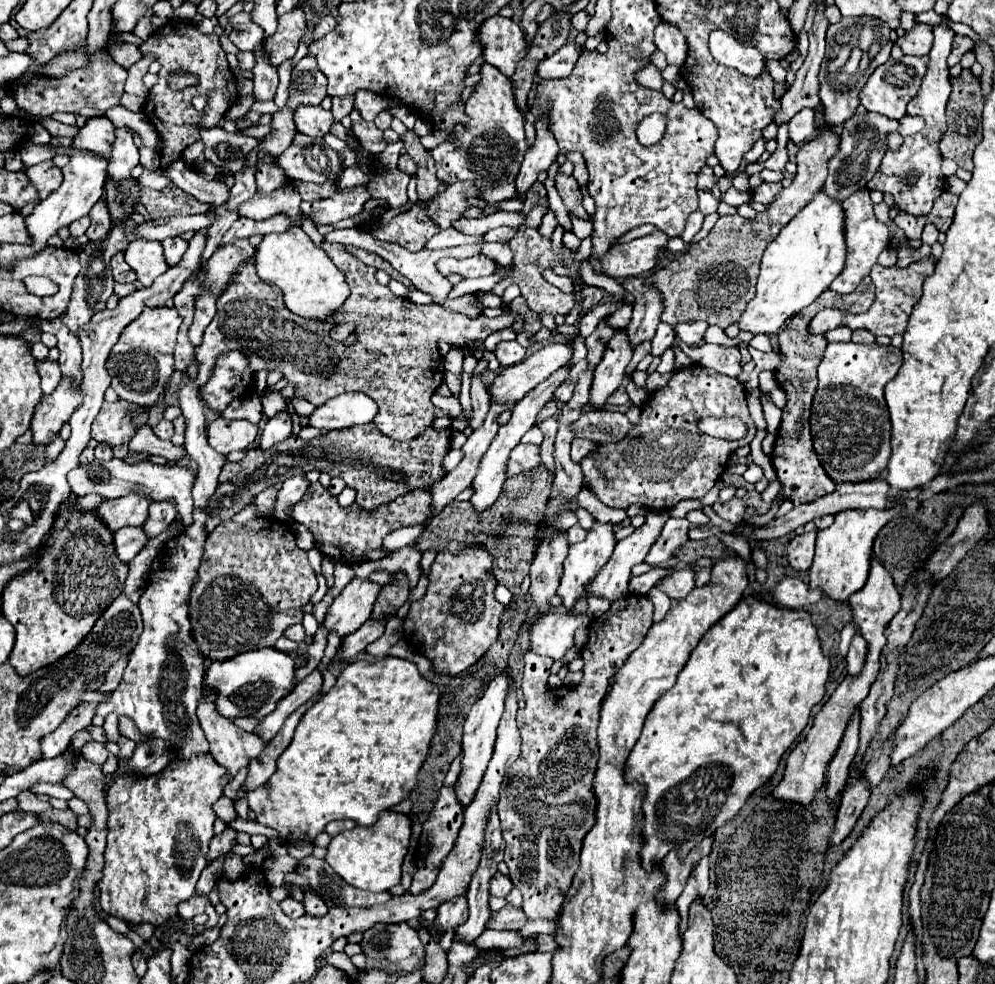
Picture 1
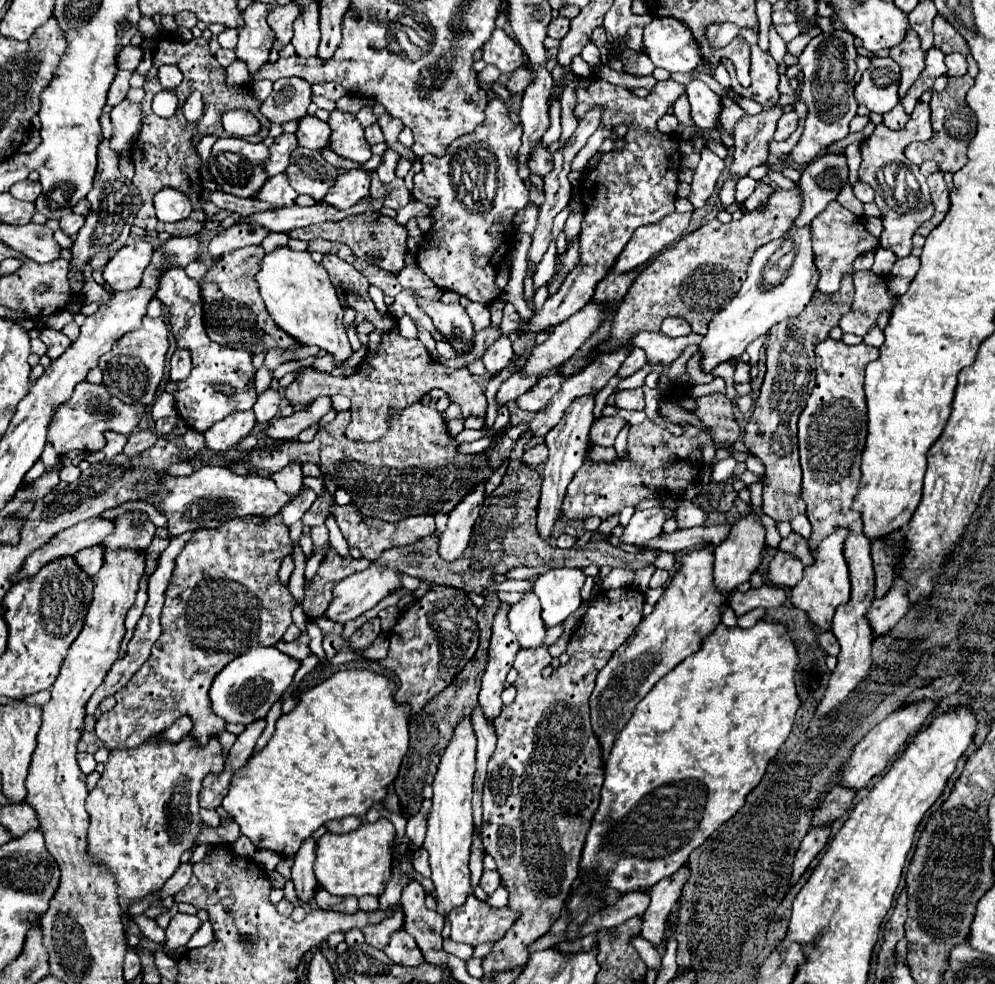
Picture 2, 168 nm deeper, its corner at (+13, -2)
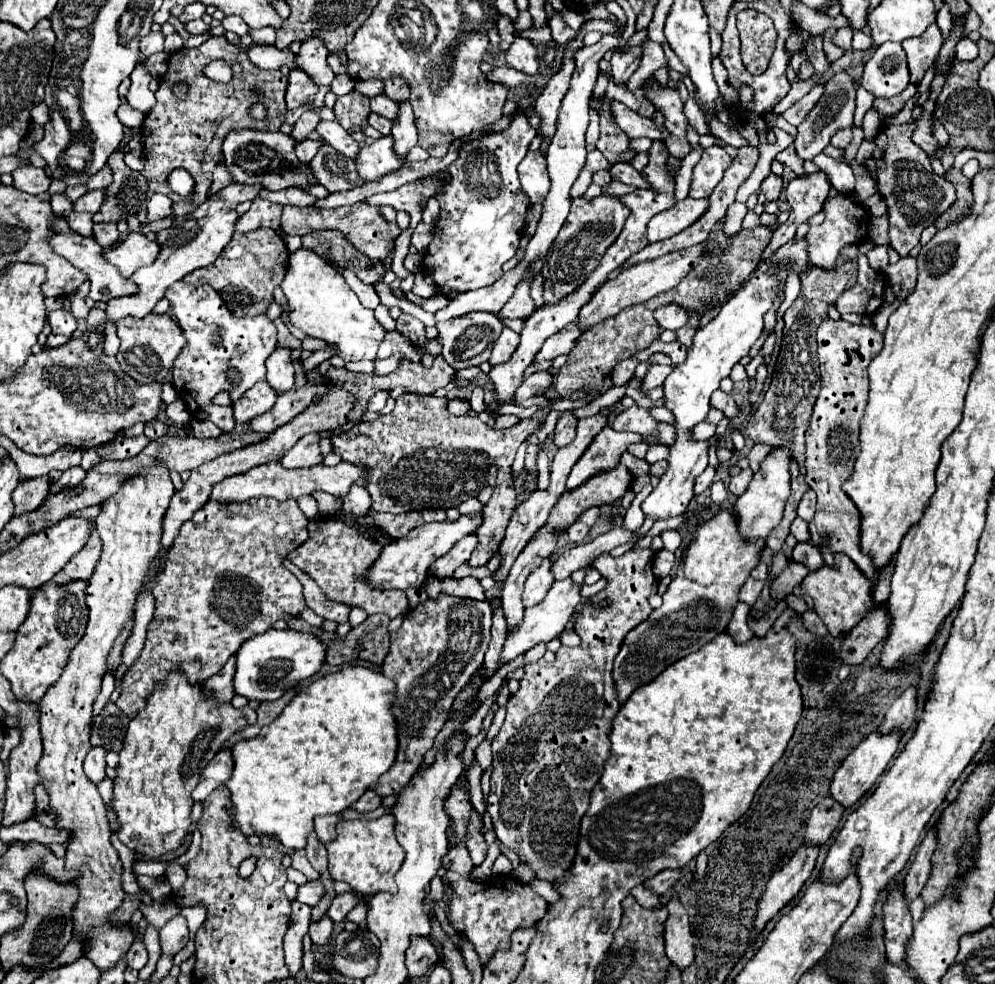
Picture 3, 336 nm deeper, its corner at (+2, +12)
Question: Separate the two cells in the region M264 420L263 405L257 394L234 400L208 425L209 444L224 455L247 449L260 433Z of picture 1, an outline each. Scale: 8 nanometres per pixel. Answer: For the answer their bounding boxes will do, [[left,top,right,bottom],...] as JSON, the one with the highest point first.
[[220,393,265,426],[208,418,261,454]]

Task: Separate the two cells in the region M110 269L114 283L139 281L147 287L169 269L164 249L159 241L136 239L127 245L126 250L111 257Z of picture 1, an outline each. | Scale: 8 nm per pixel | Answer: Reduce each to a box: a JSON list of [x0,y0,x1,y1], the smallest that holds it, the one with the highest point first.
[[124,239,169,287],[110,251,137,284]]

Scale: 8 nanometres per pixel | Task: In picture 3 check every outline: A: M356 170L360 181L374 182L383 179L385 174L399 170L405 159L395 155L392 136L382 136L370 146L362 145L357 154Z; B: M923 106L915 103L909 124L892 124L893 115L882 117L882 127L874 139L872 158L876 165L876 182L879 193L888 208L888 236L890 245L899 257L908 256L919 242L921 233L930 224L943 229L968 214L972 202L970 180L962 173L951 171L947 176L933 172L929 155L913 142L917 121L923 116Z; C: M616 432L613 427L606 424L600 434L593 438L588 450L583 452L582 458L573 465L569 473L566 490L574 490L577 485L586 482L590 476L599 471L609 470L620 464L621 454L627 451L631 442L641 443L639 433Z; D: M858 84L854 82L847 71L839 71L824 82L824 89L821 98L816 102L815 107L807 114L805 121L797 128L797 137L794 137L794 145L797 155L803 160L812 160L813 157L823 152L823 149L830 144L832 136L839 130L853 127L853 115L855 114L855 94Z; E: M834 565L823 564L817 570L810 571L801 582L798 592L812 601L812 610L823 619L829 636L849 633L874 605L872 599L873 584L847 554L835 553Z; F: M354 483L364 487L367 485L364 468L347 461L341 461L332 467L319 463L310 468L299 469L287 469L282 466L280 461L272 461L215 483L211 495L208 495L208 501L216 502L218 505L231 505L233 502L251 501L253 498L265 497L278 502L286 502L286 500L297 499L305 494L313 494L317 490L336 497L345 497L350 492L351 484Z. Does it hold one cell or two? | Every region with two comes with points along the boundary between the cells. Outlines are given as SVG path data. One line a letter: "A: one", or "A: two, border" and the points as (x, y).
A: one
B: two, border (947, 176), (947, 180), (955, 188), (955, 198), (933, 221), (934, 223)
C: one
D: one
E: one
F: one

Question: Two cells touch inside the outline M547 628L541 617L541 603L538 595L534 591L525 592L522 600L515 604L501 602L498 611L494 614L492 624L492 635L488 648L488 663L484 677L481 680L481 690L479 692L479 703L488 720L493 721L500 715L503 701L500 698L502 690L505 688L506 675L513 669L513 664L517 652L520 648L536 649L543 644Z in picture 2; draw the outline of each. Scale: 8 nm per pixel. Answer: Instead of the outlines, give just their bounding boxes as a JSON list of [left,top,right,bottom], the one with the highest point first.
[[507,591,547,649],[479,602,520,721]]

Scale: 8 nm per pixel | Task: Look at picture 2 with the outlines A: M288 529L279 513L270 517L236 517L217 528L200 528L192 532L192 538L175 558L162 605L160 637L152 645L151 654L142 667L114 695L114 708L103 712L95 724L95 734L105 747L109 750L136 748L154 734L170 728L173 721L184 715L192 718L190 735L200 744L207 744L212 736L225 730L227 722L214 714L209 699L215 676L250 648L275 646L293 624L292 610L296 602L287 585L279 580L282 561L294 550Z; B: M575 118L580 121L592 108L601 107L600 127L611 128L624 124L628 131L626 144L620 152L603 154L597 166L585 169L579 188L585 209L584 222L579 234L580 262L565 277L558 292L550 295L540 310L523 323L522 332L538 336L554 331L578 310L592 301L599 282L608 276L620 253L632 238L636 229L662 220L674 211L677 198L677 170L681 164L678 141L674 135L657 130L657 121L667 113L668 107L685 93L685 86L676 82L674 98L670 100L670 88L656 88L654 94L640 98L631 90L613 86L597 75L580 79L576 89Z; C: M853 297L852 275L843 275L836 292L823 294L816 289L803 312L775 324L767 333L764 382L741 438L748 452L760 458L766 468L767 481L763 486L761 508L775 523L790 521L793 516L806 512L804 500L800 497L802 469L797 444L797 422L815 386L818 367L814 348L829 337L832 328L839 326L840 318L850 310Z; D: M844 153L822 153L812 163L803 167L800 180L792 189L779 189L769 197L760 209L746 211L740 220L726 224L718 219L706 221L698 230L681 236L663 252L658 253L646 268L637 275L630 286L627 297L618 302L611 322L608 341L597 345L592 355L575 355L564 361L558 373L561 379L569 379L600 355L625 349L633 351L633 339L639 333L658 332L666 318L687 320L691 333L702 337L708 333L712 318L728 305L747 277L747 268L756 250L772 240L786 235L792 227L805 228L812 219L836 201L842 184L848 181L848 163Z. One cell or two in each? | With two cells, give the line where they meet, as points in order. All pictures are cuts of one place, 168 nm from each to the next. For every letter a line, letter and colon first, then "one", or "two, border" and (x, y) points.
A: one
B: one
C: one
D: two, border (796, 184), (801, 203), (799, 212), (793, 220), (793, 226)

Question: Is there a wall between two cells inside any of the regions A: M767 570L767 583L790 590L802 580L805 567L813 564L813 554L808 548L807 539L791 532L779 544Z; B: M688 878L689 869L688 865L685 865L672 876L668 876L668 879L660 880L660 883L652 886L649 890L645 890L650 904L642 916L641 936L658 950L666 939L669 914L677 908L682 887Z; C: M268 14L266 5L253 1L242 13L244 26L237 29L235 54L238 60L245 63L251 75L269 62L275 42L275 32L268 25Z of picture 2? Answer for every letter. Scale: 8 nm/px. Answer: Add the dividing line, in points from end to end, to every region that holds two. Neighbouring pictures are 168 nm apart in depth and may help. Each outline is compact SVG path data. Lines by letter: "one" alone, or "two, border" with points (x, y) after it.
A: two, border (778, 550), (793, 555), (805, 566)
B: one
C: one

